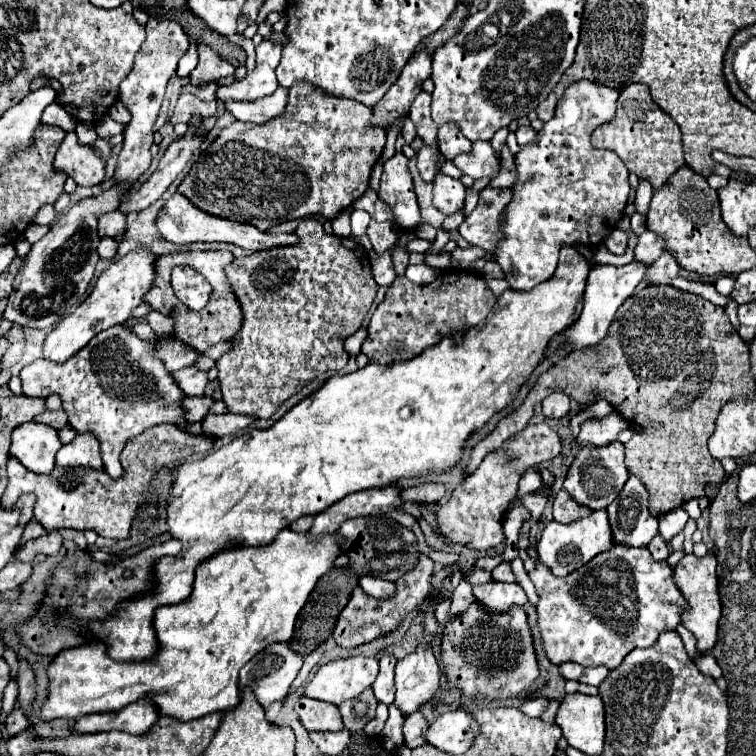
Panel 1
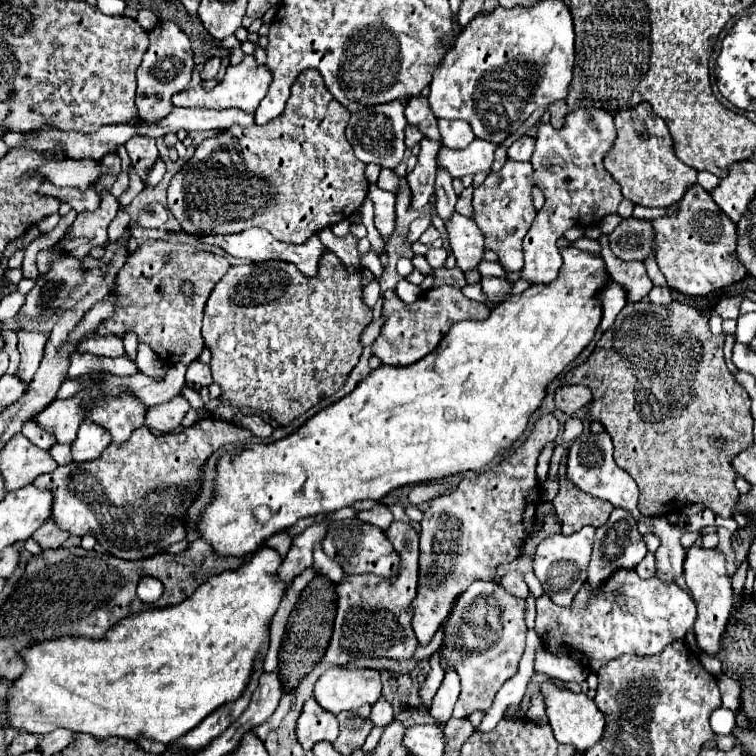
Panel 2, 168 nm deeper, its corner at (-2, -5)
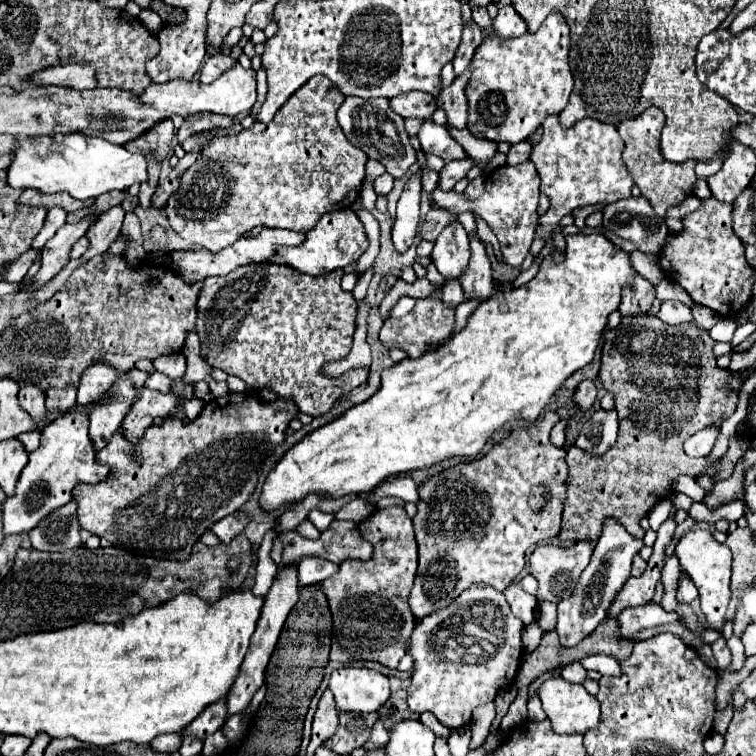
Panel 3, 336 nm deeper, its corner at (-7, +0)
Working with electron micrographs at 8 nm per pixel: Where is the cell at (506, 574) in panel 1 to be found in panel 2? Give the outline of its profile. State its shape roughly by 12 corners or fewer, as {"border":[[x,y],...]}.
{"border":[[506,573],[502,585],[510,595],[518,599],[528,597],[522,573]]}

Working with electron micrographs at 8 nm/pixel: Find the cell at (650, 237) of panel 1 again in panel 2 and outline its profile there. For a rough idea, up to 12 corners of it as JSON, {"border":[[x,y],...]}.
{"border":[[608,235],[598,241],[610,277],[626,287],[628,303],[642,301],[652,283],[644,263],[622,261]]}

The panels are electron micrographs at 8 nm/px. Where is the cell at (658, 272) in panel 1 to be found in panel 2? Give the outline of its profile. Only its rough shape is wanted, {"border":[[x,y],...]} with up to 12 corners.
{"border":[[654,287],[648,299],[668,307],[672,303],[670,289]]}

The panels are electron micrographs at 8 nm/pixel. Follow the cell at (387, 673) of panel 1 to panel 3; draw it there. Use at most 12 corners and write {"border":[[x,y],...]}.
{"border":[[377,718],[365,748],[385,746],[389,730],[383,718]]}

